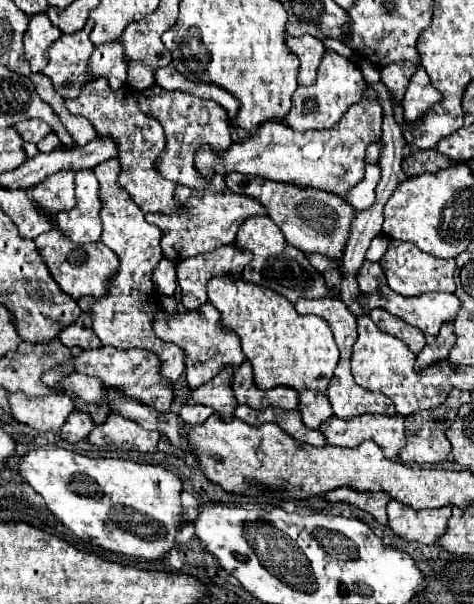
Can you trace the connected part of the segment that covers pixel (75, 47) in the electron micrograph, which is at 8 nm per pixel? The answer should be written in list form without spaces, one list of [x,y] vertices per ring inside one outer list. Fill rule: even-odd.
[[[89,18],[89,22],[81,30],[63,34],[47,48],[47,66],[41,74],[51,78],[55,90],[65,100],[77,98],[81,86],[91,80],[91,76],[87,74],[87,60],[95,48],[89,40],[91,30],[93,22]]]

